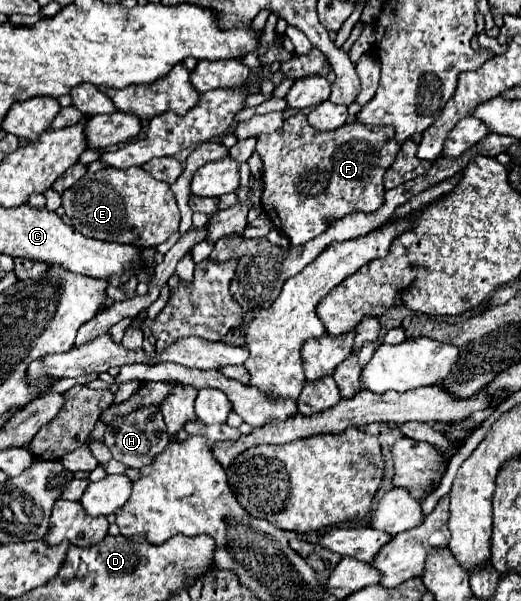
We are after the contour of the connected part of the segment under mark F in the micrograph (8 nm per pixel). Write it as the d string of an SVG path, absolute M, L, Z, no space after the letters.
M304 114L286 118L284 126L272 134L260 134L256 152L264 162L262 182L262 208L276 230L280 230L292 246L302 246L308 240L320 236L338 218L354 212L374 212L384 204L384 174L396 160L400 144L394 140L390 126L364 126L358 122L346 122L338 130L320 132L314 130Z

